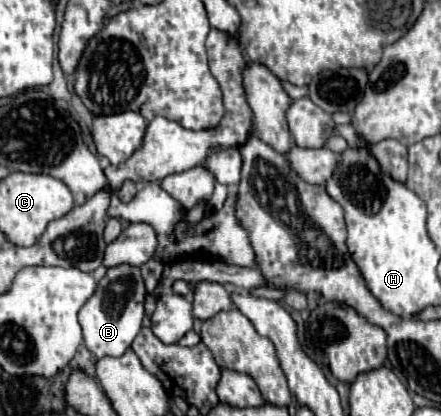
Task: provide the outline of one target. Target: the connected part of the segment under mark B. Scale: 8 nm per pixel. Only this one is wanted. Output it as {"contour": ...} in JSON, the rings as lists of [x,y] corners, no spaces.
{"contour":[[[130,265],[112,267],[104,275],[104,279],[98,281],[98,291],[90,301],[86,301],[86,305],[78,313],[78,321],[84,331],[84,345],[96,359],[120,357],[126,353],[126,349],[130,349],[132,341],[142,329],[144,297],[146,297],[146,287],[138,267]]]}

